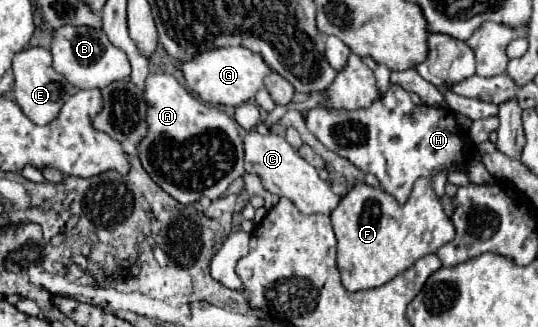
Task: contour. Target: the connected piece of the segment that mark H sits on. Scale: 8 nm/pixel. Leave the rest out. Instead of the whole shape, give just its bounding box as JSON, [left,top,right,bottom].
[305,86,471,202]

